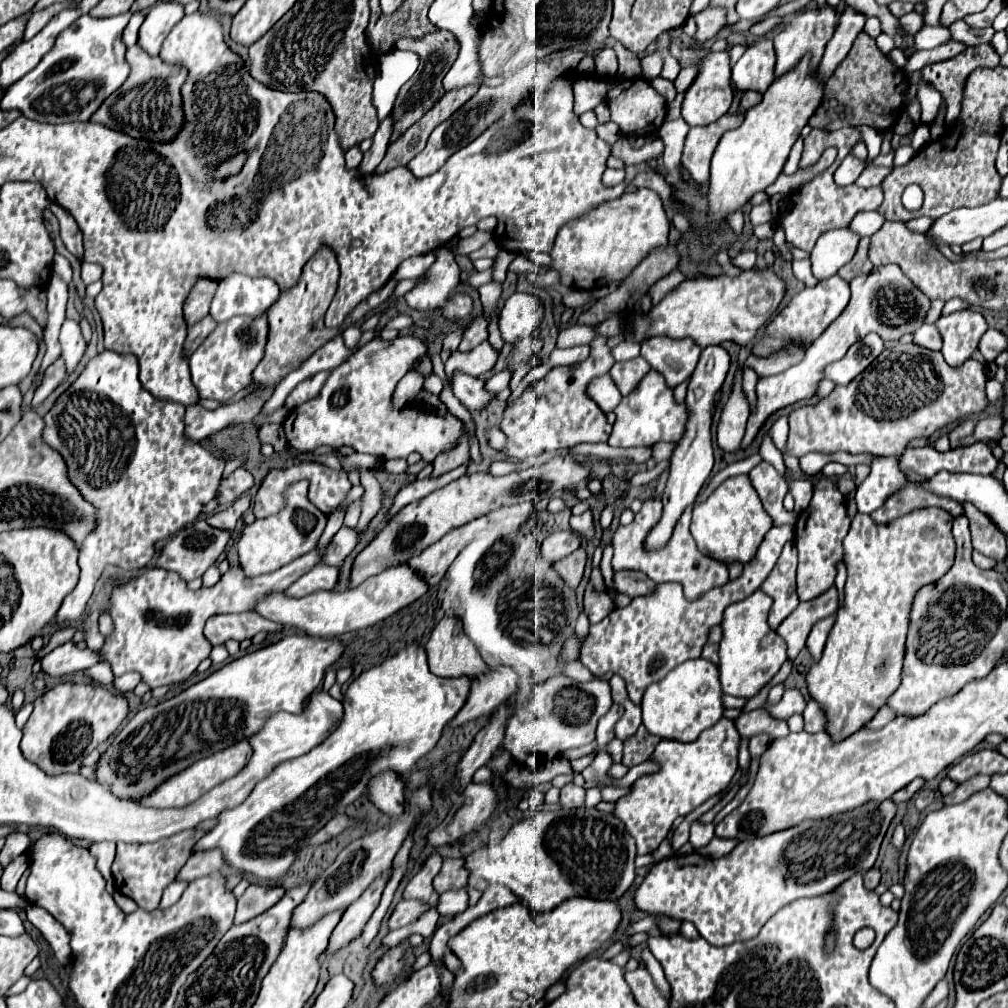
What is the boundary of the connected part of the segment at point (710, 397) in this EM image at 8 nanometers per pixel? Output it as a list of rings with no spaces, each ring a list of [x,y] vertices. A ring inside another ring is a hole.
[[[709,345],[701,351],[699,363],[689,379],[687,385],[687,397],[685,397],[685,405],[689,411],[689,419],[685,425],[685,433],[683,439],[677,441],[673,457],[671,457],[671,475],[665,487],[665,493],[661,497],[663,501],[663,517],[657,525],[657,529],[653,529],[649,533],[647,539],[647,547],[663,547],[669,541],[671,529],[677,523],[677,519],[681,517],[681,513],[685,511],[685,507],[693,505],[697,499],[699,489],[705,485],[705,481],[711,475],[713,469],[713,449],[711,449],[711,417],[713,417],[713,403],[715,403],[715,395],[721,389],[725,375],[729,369],[729,353],[721,347],[721,345]]]

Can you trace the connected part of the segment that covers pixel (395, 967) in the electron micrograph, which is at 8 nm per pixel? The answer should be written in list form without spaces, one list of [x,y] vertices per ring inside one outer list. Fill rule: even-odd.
[[[397,945],[383,955],[383,959],[373,969],[373,979],[377,985],[389,983],[401,973],[401,969],[403,969],[401,957],[403,957],[403,945]]]

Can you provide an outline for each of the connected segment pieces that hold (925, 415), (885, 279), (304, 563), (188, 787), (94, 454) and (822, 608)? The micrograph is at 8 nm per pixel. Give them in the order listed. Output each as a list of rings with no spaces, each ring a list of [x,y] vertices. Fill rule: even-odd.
[[[895,343],[885,347],[883,355],[879,355],[861,375],[857,375],[849,385],[835,387],[835,391],[821,399],[817,405],[807,405],[789,415],[789,439],[787,453],[793,457],[801,457],[809,451],[819,453],[837,453],[845,451],[851,455],[869,453],[877,457],[889,457],[905,451],[907,443],[917,437],[931,437],[943,425],[957,423],[969,415],[981,413],[987,407],[985,397],[985,365],[969,359],[963,367],[953,371],[941,353],[923,349],[915,343],[903,345]]]
[[[885,265],[873,271],[873,275],[859,275],[849,281],[851,287],[851,301],[845,307],[845,311],[833,321],[833,327],[809,347],[805,357],[787,371],[773,375],[773,377],[761,377],[757,383],[757,411],[747,421],[747,433],[743,437],[741,449],[747,449],[751,441],[755,439],[757,431],[763,427],[763,423],[773,415],[775,411],[793,405],[803,399],[811,399],[817,395],[819,381],[823,379],[823,369],[843,359],[845,351],[861,341],[867,333],[877,333],[883,341],[899,341],[903,335],[913,335],[927,317],[927,311],[931,303],[927,303],[927,297],[915,286],[907,286],[905,275],[897,265]]]
[[[309,551],[279,571],[253,579],[245,577],[241,568],[230,567],[215,587],[201,587],[197,591],[187,589],[179,575],[163,569],[151,569],[127,579],[111,591],[109,615],[113,619],[113,633],[105,637],[105,643],[99,649],[99,661],[109,663],[113,675],[137,671],[141,681],[151,689],[181,683],[211,653],[209,641],[203,637],[203,627],[209,617],[249,611],[249,603],[253,603],[257,595],[285,591],[305,575],[313,563],[317,563],[317,551]]]
[[[243,739],[237,745],[231,745],[229,749],[223,749],[221,753],[215,753],[215,755],[211,755],[207,759],[201,759],[201,761],[193,763],[191,767],[187,767],[185,771],[179,771],[177,775],[165,779],[159,787],[155,787],[149,795],[141,797],[135,803],[143,805],[143,807],[155,807],[155,809],[171,809],[171,807],[179,809],[179,807],[185,807],[185,805],[197,801],[201,795],[205,795],[209,789],[213,789],[221,781],[225,781],[225,779],[233,777],[237,771],[241,771],[241,767],[245,767],[245,763],[249,761],[249,755],[251,755],[249,741]]]
[[[103,351],[89,361],[79,379],[57,399],[55,407],[45,415],[43,439],[49,447],[61,453],[69,467],[69,479],[79,495],[97,509],[97,527],[83,539],[79,551],[79,587],[65,597],[55,621],[67,623],[81,619],[85,605],[93,593],[95,581],[105,565],[117,565],[124,570],[138,570],[153,559],[153,545],[177,533],[187,523],[195,521],[205,503],[215,497],[217,481],[223,475],[225,461],[215,457],[199,443],[185,437],[185,406],[153,397],[139,383],[139,367],[135,357]]]
[[[831,587],[827,595],[811,599],[809,603],[799,603],[797,609],[779,625],[777,635],[787,643],[787,657],[793,661],[805,647],[805,639],[811,627],[837,611],[837,589]]]

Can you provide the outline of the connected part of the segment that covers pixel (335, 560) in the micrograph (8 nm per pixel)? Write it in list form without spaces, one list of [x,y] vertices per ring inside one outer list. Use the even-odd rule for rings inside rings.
[[[339,529],[337,535],[333,537],[331,545],[327,547],[327,553],[323,555],[325,563],[333,565],[333,567],[341,567],[345,557],[353,551],[353,547],[357,545],[357,535],[353,535],[353,529]]]

